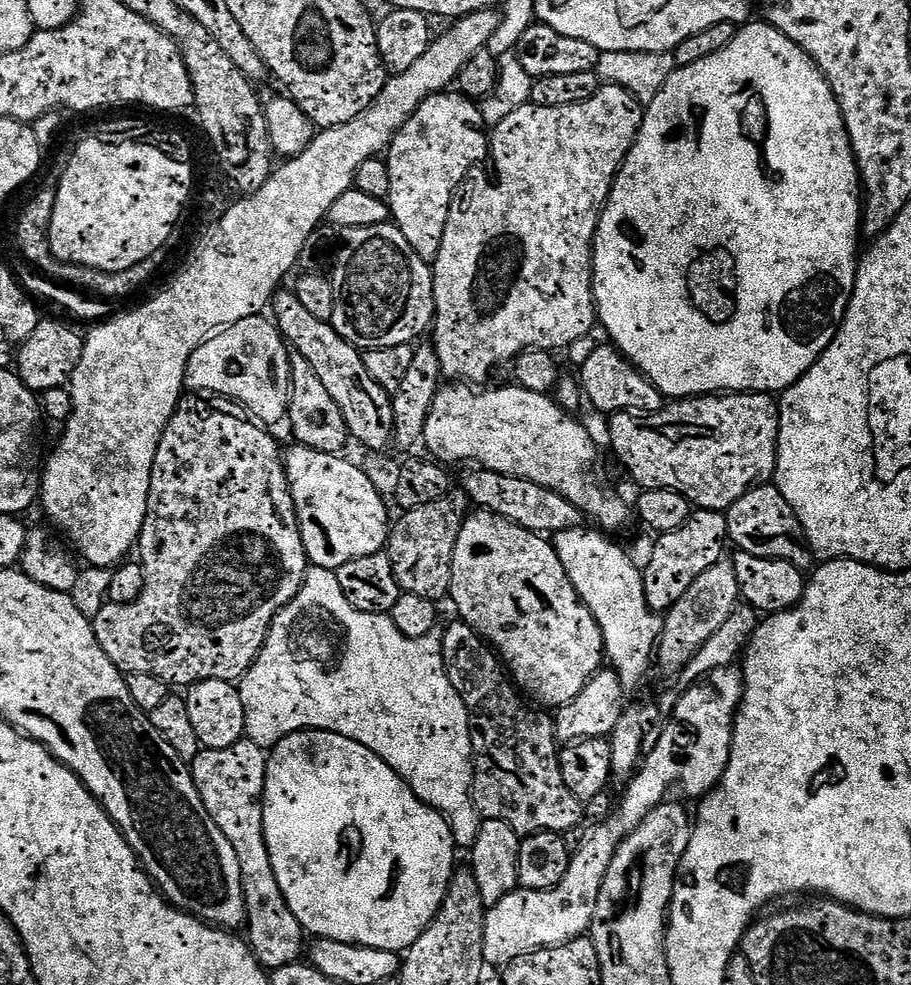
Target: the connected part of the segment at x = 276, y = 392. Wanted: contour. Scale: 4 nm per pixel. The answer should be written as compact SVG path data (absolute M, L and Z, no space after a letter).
M263 315L252 316L203 344L190 358L186 384L196 394L217 392L220 396L241 400L250 411L261 416L261 421L283 421L289 415L292 391L290 348L284 333L274 330L271 319L264 319Z

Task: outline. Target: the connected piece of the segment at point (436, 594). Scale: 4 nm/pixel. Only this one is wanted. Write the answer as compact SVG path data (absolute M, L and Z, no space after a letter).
M452 490L428 505L405 511L397 524L395 521L386 551L401 593L433 602L440 602L443 596L445 599L451 593L452 559L460 529L464 527L469 512L468 495L462 490Z

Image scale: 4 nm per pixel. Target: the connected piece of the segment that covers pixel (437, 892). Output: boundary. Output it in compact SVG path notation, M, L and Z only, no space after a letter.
M295 732L284 740L279 740L268 756L268 777L264 783L264 836L266 850L269 851L270 866L273 867L274 878L284 895L289 910L298 918L301 928L309 937L321 940L333 940L342 944L357 944L374 950L386 950L397 954L407 953L436 919L441 904L448 892L448 884L457 863L457 845L452 838L452 830L448 821L435 808L430 807L412 793L403 778L378 754L366 750L358 742L350 738L342 738L342 734L333 732Z

